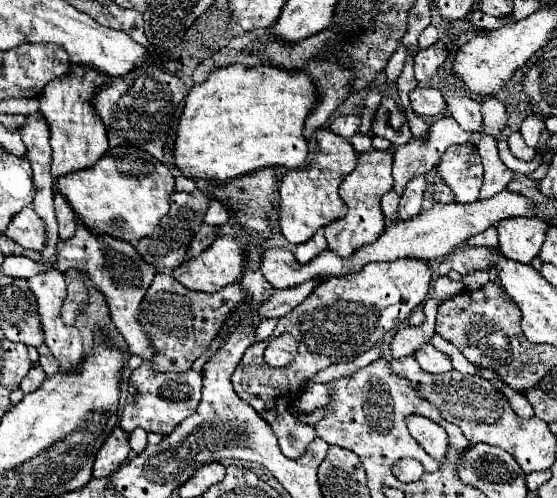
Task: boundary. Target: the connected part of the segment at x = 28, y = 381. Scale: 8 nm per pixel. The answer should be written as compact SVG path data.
M38 365L38 367L32 367L32 371L22 379L20 389L22 389L24 393L36 391L36 389L42 385L42 381L44 381L44 379L46 379L46 373L40 369L40 365Z

